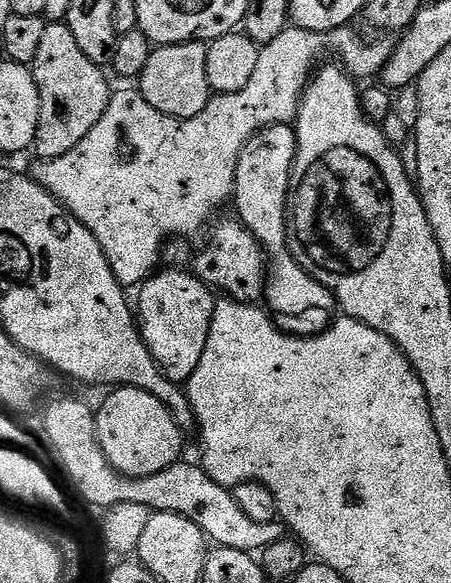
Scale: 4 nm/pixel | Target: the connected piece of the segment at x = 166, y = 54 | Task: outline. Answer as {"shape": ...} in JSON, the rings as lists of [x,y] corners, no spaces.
{"shape":[[[203,42],[175,43],[169,47],[157,46],[146,61],[144,72],[138,78],[138,90],[154,109],[170,117],[189,119],[206,109],[210,88],[206,77],[207,46]]]}

